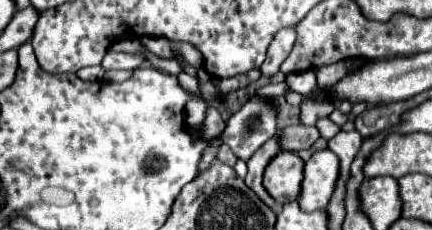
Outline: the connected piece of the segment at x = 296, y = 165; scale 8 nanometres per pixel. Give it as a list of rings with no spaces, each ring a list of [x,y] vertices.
[[[279,153],[265,169],[263,187],[279,203],[295,201],[299,197],[299,185],[303,181],[303,165],[303,159],[295,153]]]

